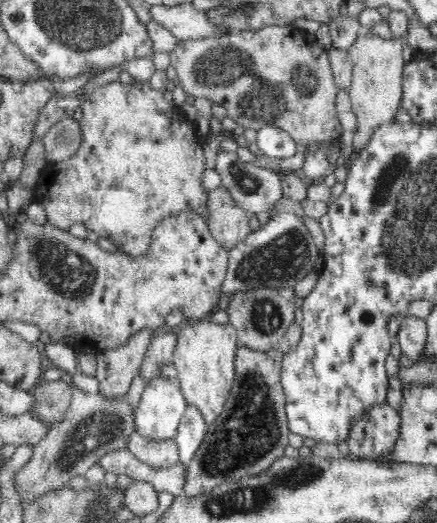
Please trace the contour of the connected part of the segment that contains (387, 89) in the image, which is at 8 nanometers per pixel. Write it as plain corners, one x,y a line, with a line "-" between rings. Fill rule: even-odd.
363,29
347,51
352,66
352,82
347,90
352,101
352,112
358,117
356,133
348,142
348,151
353,155
365,147
378,124
395,121
402,97
401,71
404,61
401,53
399,39
384,39

